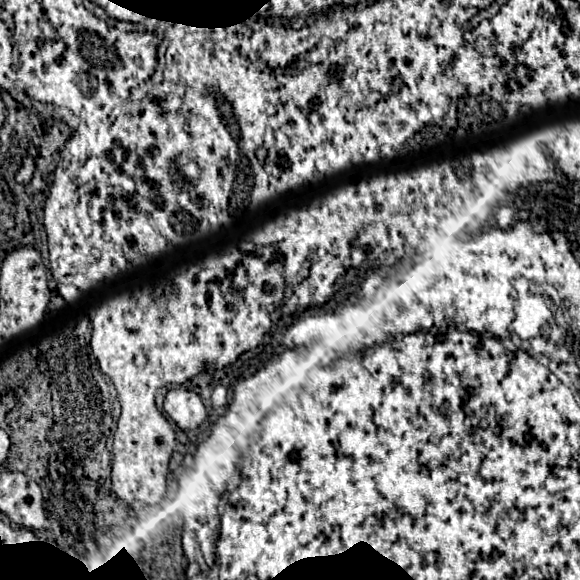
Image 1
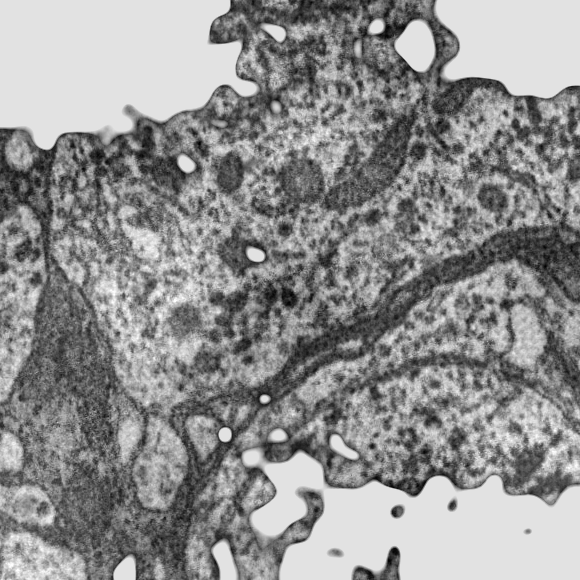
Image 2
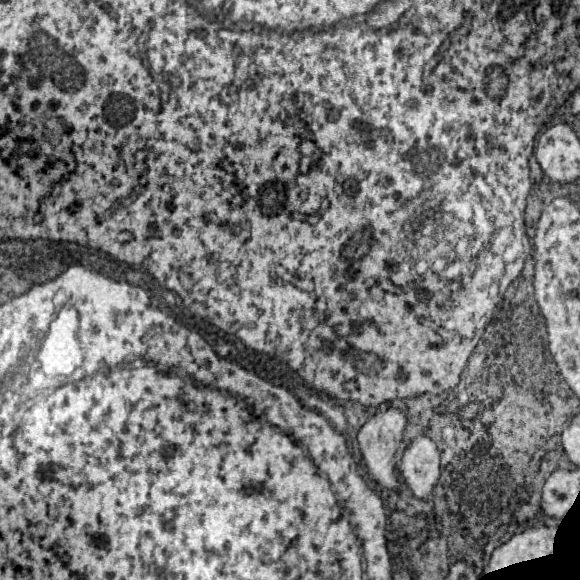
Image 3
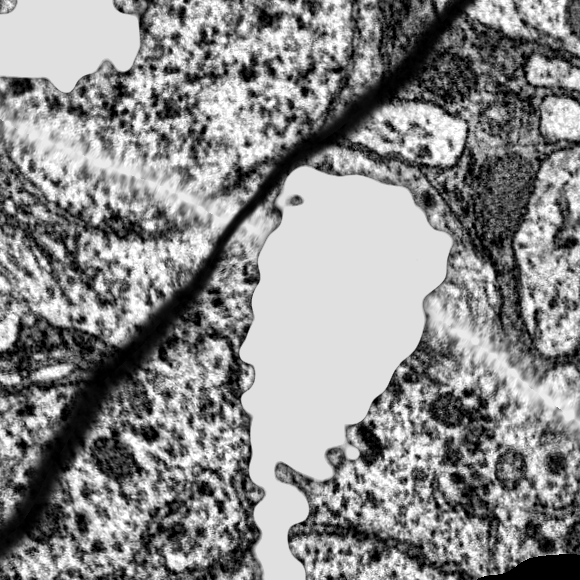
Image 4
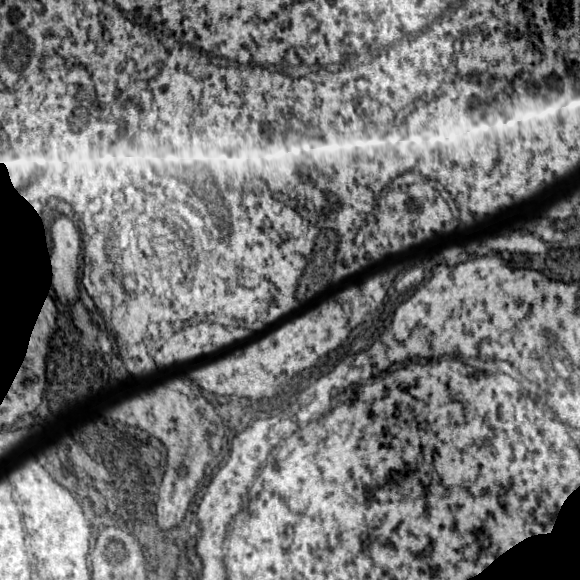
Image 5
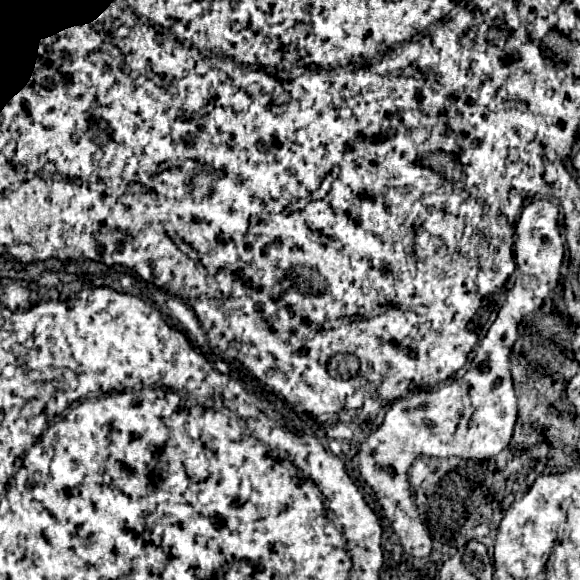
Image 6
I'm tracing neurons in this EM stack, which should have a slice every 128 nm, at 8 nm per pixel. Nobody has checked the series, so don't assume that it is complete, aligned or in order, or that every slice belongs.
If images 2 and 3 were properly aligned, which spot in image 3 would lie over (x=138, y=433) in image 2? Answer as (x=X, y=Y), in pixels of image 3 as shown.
(x=441, y=433)

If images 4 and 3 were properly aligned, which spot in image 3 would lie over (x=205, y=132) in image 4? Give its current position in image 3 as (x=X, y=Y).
(x=212, y=459)

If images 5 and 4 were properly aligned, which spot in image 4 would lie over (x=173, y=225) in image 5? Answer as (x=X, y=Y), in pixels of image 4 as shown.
(x=430, y=353)

